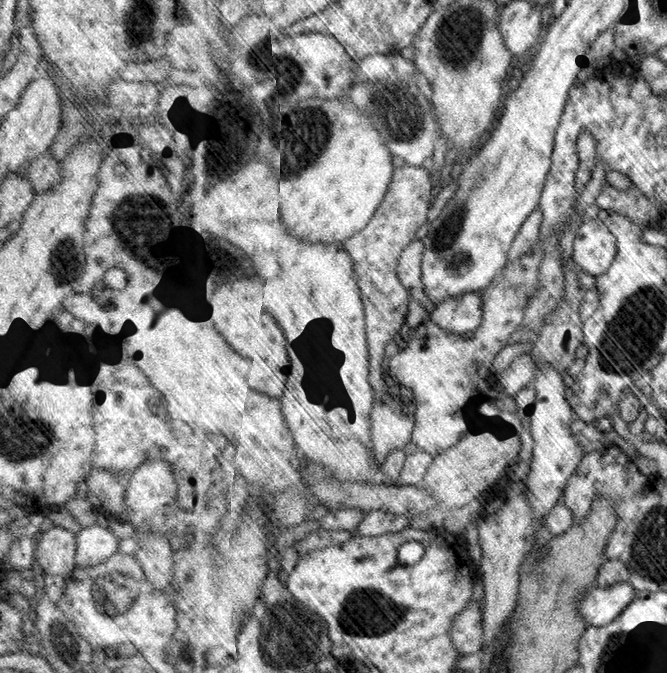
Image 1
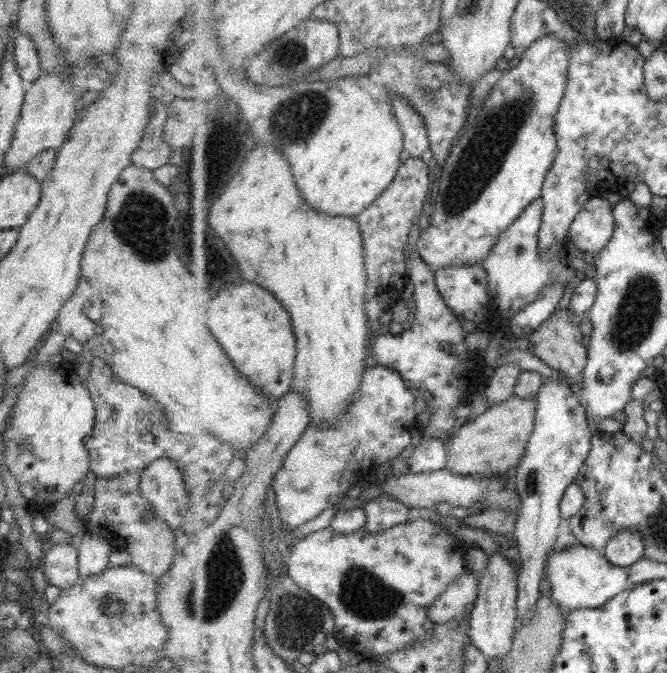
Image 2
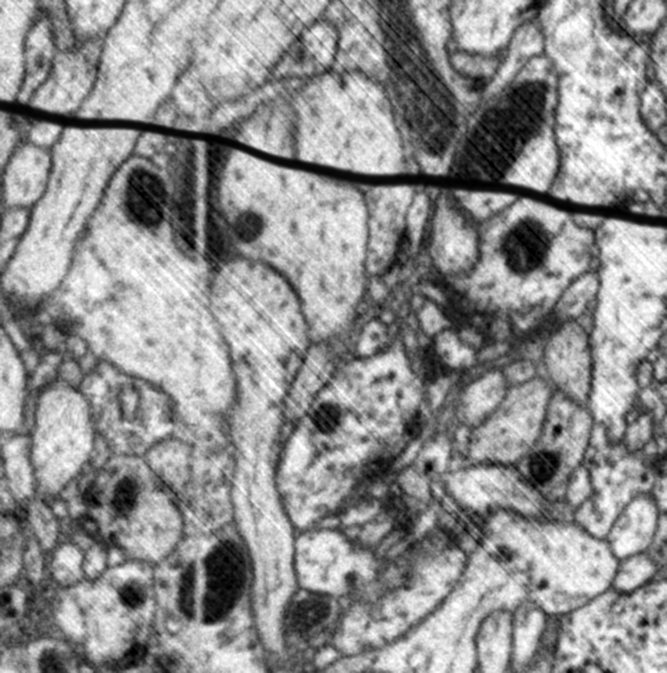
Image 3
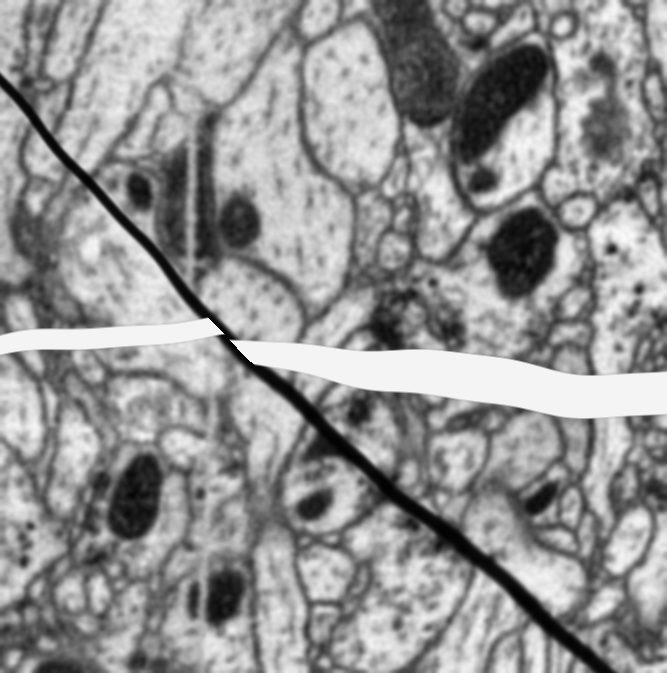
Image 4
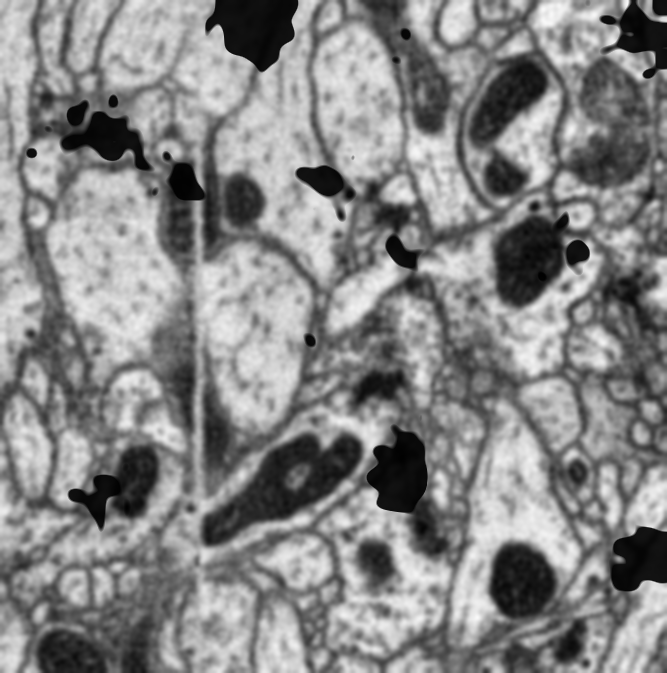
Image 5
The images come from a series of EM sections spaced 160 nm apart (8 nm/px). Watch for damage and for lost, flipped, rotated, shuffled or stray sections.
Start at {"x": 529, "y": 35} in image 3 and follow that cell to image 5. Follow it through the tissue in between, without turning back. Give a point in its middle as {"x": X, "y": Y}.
{"x": 522, "y": 43}

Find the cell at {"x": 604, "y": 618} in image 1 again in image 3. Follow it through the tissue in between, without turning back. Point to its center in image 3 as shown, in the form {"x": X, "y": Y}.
{"x": 558, "y": 567}

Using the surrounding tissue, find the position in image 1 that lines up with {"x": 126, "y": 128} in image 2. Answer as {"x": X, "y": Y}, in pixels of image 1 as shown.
{"x": 127, "y": 114}

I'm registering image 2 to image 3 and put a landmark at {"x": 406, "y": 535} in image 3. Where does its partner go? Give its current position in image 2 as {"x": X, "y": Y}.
{"x": 405, "y": 540}

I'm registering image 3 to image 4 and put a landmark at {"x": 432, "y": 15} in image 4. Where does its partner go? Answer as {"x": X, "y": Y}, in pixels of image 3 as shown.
{"x": 433, "y": 51}

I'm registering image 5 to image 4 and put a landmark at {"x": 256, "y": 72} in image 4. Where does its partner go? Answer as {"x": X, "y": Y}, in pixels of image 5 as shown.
{"x": 261, "y": 80}

